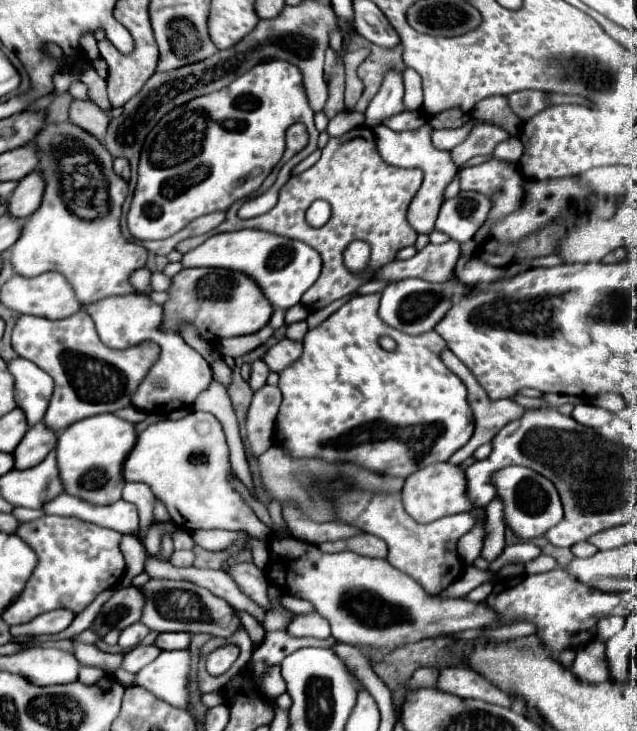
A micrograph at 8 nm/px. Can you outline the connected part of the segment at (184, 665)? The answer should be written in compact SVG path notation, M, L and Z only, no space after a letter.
M188 650L160 652L160 656L136 674L130 686L142 686L178 708L188 708Z

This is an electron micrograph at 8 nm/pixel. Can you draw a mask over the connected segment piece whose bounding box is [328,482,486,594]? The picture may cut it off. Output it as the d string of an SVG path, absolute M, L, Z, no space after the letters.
M334 482L328 486L336 498L336 512L342 522L350 522L352 526L362 528L364 532L370 532L378 538L382 538L388 544L388 562L414 578L428 594L438 594L438 590L444 590L448 584L460 578L464 564L458 558L456 542L460 536L470 532L476 522L482 522L486 518L486 510L478 508L478 516L474 512L460 512L448 518L440 518L432 524L418 524L414 522L402 508L400 492L398 494L370 494L370 492L346 492L344 482Z

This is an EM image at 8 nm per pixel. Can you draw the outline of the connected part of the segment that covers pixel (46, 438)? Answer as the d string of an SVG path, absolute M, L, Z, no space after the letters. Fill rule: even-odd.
M38 422L38 426L32 426L14 450L14 468L26 470L42 462L42 458L46 458L46 454L54 450L56 438L58 436L52 430L46 430L42 422Z

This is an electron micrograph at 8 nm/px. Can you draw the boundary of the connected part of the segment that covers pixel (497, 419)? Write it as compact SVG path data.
M446 348L442 354L440 354L440 358L442 358L442 362L452 370L464 384L466 384L466 388L468 388L468 404L470 404L470 408L472 408L472 412L474 412L474 424L476 424L476 428L474 428L474 434L472 434L472 438L468 440L468 444L466 446L462 446L456 454L452 454L450 456L450 464L462 464L462 462L466 462L472 454L474 454L474 450L478 448L478 446L482 446L482 444L486 444L486 442L490 442L508 422L512 422L512 420L516 420L516 418L522 418L524 416L524 412L526 412L526 408L524 406L520 406L518 402L514 402L512 398L502 398L502 400L496 400L496 402L492 402L490 398L488 398L488 394L486 394L486 390L482 390L482 386L478 384L478 380L474 378L474 374L470 374L470 370Z

